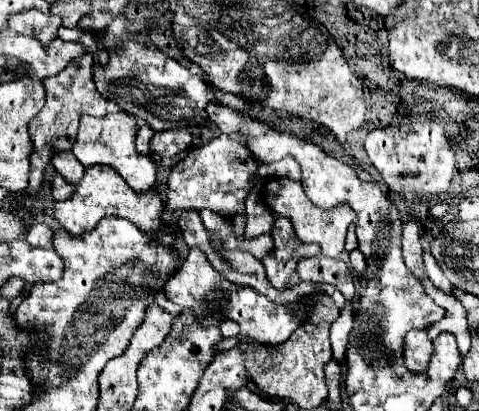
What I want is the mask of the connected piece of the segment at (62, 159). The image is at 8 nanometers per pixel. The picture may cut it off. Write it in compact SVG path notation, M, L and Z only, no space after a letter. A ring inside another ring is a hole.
M62 152L52 158L52 166L66 182L78 182L78 176L84 174L84 166L74 158L72 152Z

